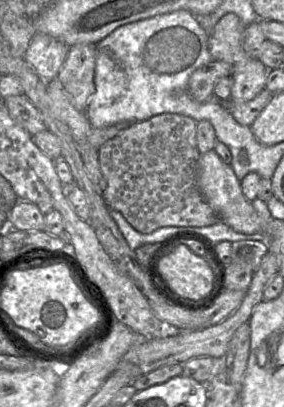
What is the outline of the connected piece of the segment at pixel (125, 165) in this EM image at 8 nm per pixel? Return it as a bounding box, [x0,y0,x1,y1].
[98,113,219,234]

